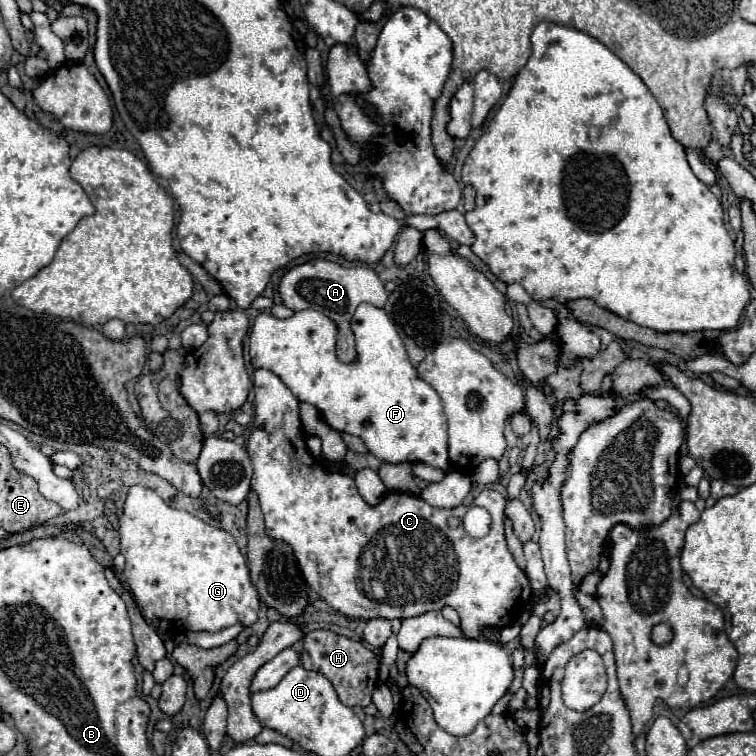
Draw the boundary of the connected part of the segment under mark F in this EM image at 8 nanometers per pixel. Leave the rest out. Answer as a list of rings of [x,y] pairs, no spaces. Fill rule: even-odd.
[[[359,304],[353,314],[353,334],[357,344],[357,362],[343,364],[335,356],[337,324],[329,316],[317,310],[301,310],[287,320],[279,320],[271,314],[261,312],[251,328],[249,356],[255,368],[271,368],[291,388],[297,400],[313,404],[333,430],[359,436],[365,442],[367,450],[381,462],[423,462],[447,472],[447,418],[441,398],[427,382],[417,376],[417,370],[411,366],[403,342],[399,340],[399,334],[385,310],[373,304]],[[365,420],[369,420],[371,426],[363,426]]]

